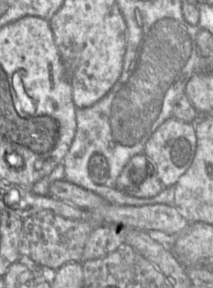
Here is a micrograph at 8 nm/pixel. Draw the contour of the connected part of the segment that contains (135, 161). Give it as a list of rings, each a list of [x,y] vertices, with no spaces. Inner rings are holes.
[[[144,153],[133,156],[115,181],[115,188],[138,198],[151,198],[164,188],[152,161]]]

